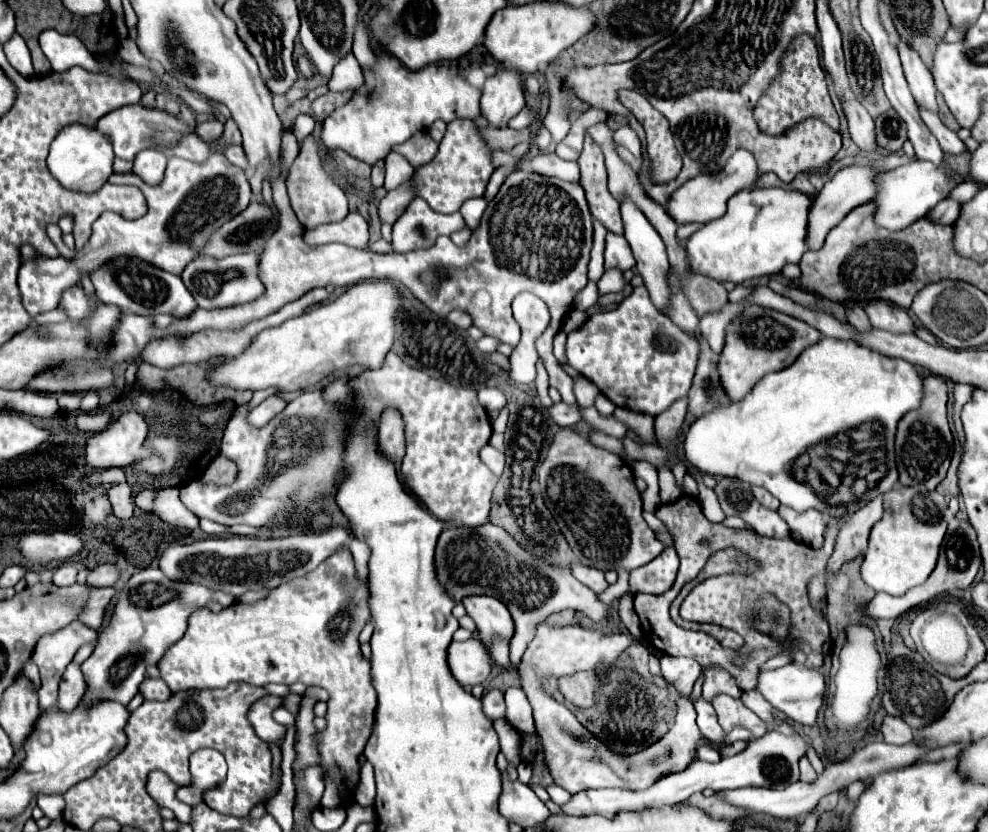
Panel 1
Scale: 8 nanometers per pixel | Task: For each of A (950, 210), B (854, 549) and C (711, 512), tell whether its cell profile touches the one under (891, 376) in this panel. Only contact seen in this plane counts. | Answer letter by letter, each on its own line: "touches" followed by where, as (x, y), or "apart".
A: apart
B: touches (867, 501)
C: touches (695, 467)

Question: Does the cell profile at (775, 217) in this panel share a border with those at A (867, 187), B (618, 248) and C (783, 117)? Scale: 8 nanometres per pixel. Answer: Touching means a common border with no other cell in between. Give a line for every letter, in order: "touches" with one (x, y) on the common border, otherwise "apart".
A: touches (807, 224)
B: apart
C: apart

